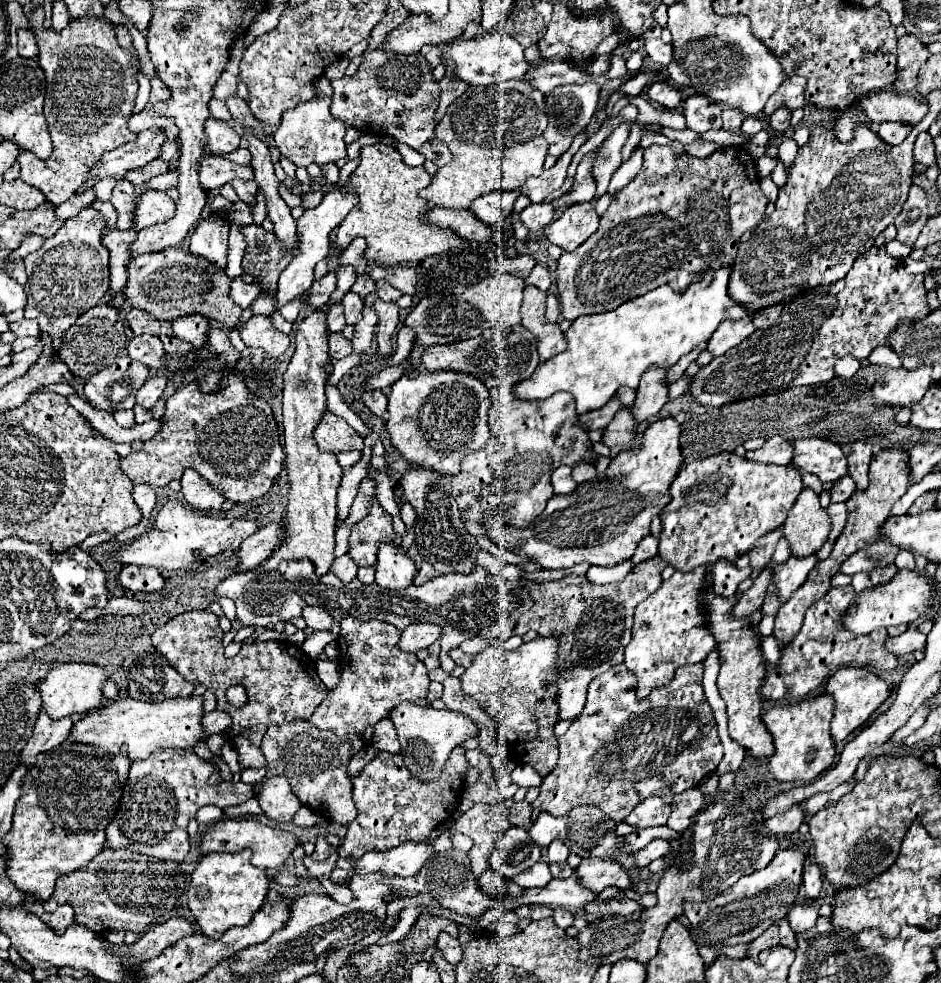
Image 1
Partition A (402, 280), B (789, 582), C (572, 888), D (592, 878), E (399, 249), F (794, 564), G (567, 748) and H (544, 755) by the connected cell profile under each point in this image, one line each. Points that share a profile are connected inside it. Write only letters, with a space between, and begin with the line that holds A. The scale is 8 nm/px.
A
B F
C
D
E
G
H

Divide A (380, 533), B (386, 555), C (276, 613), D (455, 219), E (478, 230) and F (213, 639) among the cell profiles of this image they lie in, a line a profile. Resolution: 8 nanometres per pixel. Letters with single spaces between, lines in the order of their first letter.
A
B
C
D E
F

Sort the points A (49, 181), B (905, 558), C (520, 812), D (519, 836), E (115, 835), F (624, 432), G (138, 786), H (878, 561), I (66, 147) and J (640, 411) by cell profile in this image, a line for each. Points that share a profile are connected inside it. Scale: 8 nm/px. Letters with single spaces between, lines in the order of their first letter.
A I
B
C
D
E G
F
H
J

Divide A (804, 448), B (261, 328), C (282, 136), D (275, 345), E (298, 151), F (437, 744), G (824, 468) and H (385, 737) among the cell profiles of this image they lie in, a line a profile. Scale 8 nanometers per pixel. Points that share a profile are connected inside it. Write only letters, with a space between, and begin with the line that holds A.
A G
B D
C E
F
H

